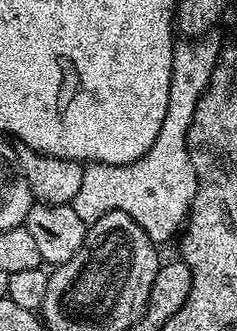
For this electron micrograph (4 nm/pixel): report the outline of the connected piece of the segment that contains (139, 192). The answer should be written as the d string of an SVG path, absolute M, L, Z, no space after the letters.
M198 40L183 41L177 41L172 47L172 79L166 118L162 120L158 140L154 140L152 147L129 166L92 164L85 169L82 184L70 203L84 223L97 222L111 210L121 210L131 216L157 244L163 244L175 232L177 235L185 225L188 209L196 195L196 173L188 155L188 129L200 99L198 94L210 49L207 43Z

